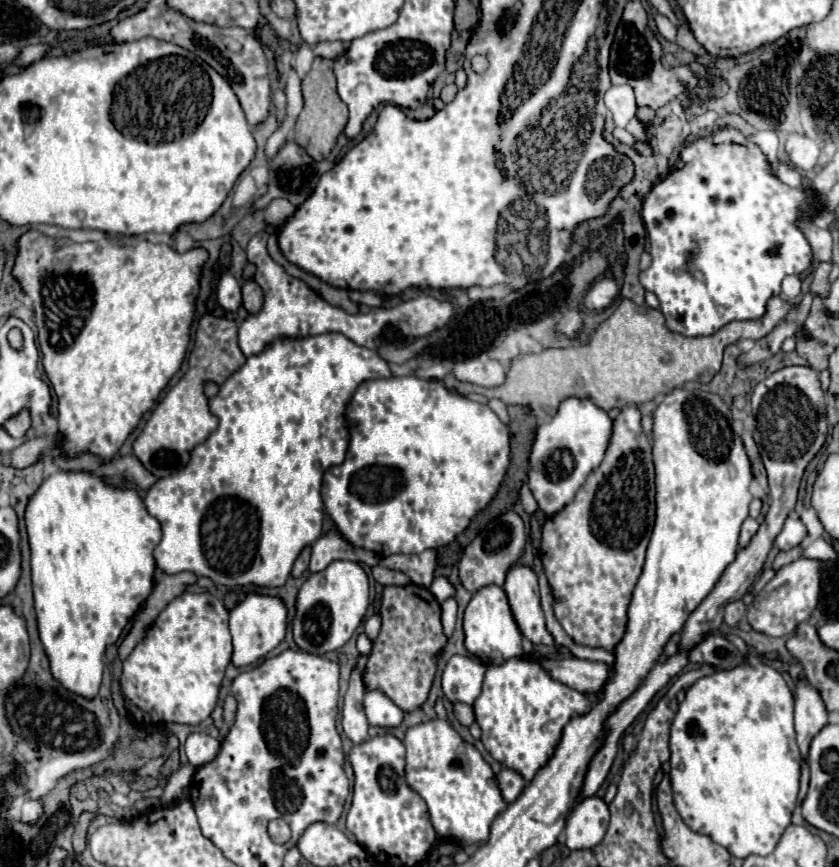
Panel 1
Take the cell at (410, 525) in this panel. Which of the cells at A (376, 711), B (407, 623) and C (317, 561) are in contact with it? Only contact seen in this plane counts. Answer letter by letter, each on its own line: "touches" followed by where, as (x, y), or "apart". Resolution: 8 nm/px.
A: apart
B: apart
C: touches (354, 545)

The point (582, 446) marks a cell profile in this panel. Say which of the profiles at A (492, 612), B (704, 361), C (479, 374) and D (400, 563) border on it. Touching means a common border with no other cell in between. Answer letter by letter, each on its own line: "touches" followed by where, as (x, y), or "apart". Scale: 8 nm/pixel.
A: apart
B: touches (557, 408)
C: apart
D: apart

